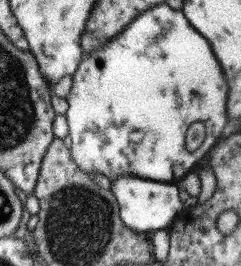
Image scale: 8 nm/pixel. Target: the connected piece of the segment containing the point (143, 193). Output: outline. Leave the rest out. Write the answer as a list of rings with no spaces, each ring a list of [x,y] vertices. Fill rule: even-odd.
[[[119,175],[117,179],[111,181],[109,190],[117,200],[118,216],[122,224],[129,227],[133,233],[149,234],[161,229],[166,230],[181,211],[182,203],[177,196],[175,182],[156,182],[131,175]]]

